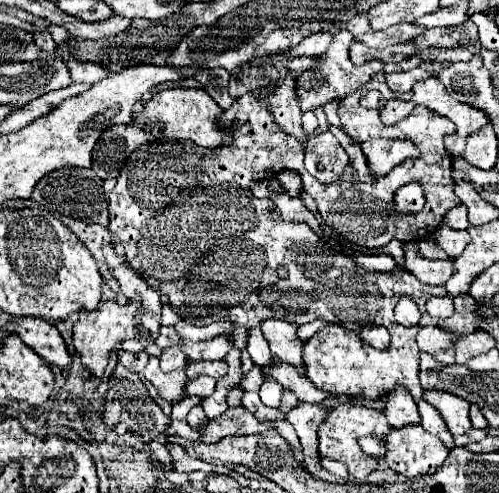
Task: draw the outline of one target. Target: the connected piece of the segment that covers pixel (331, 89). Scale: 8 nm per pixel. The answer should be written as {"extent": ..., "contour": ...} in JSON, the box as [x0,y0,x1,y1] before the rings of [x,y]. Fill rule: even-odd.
{"extent":[297,31,383,113],"contour":[[[339,31],[333,37],[333,41],[331,41],[327,53],[323,55],[321,63],[297,77],[297,95],[301,99],[301,111],[309,111],[309,109],[315,109],[315,107],[321,107],[321,105],[325,105],[323,107],[325,113],[339,111],[341,99],[335,99],[335,97],[345,97],[345,95],[353,93],[355,89],[365,85],[371,77],[375,77],[383,69],[383,61],[377,61],[377,59],[367,61],[365,65],[359,65],[359,67],[353,65],[351,57],[349,57],[349,43],[351,43],[351,33],[349,31]],[[331,99],[335,99],[335,101],[327,103]]]}

